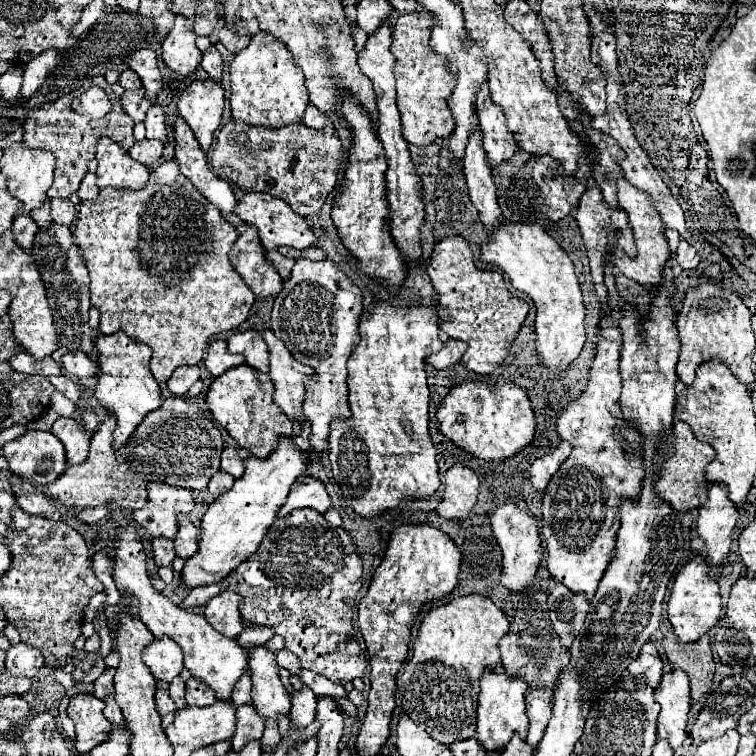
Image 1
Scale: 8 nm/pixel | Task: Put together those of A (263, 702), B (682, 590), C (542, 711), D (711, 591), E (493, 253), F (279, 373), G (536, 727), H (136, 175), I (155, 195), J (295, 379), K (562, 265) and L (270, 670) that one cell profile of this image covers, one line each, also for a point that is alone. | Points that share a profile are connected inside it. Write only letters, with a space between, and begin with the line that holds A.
A L
B D
C G
E K
F J
H
I

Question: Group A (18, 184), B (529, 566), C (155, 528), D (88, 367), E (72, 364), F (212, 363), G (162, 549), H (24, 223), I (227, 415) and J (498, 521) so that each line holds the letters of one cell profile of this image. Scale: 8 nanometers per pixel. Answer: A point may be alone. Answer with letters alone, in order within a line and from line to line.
A
B J
C
D E
F
G
H
I

